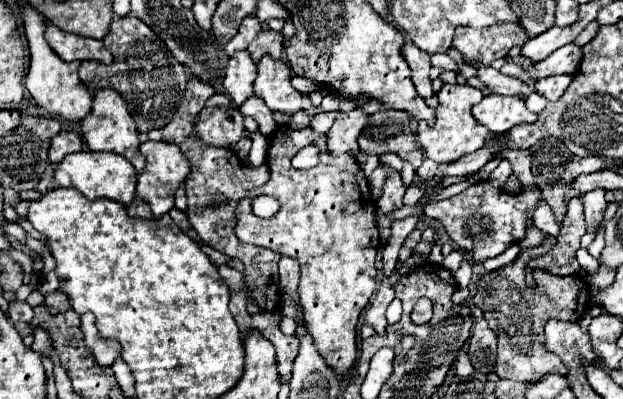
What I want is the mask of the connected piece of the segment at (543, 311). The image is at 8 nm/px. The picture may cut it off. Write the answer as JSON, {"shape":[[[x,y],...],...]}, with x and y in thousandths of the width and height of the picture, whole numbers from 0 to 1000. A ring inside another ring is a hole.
{"shape":[[[878,591],[872,617],[836,632],[823,662],[798,682],[778,687],[766,707],[766,737],[759,747],[759,762],[775,777],[778,802],[801,842],[801,877],[795,907],[795,937],[801,947],[817,947],[833,957],[865,957],[878,937],[910,942],[910,917],[900,907],[900,897],[894,897],[875,872],[872,822],[884,797],[926,807],[949,772],[949,732],[933,692],[894,697],[888,687],[868,687],[868,677],[862,677],[859,687],[862,727],[843,712],[849,657],[868,642],[868,627],[881,627],[888,612],[891,602]]]}

